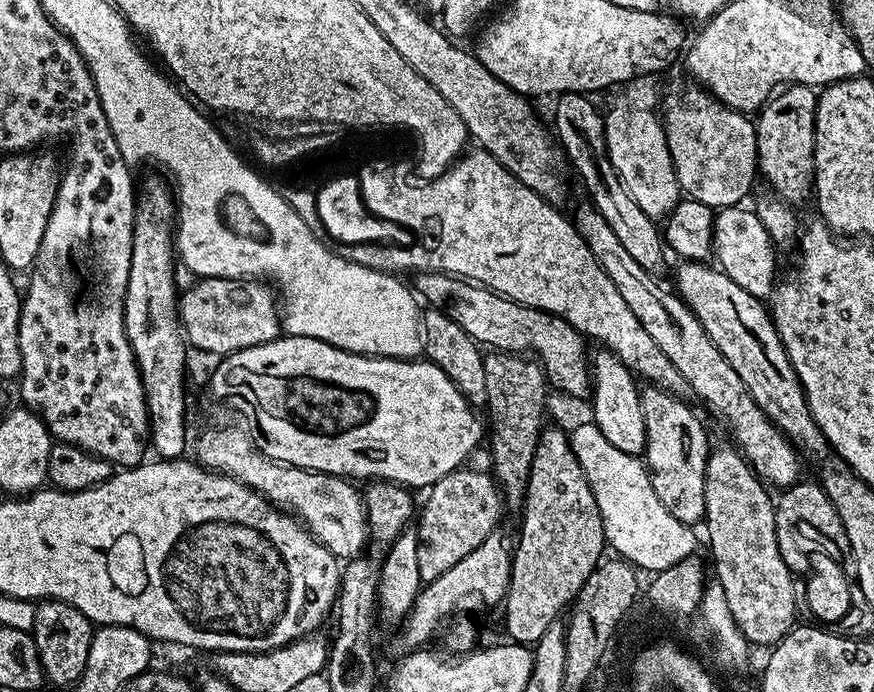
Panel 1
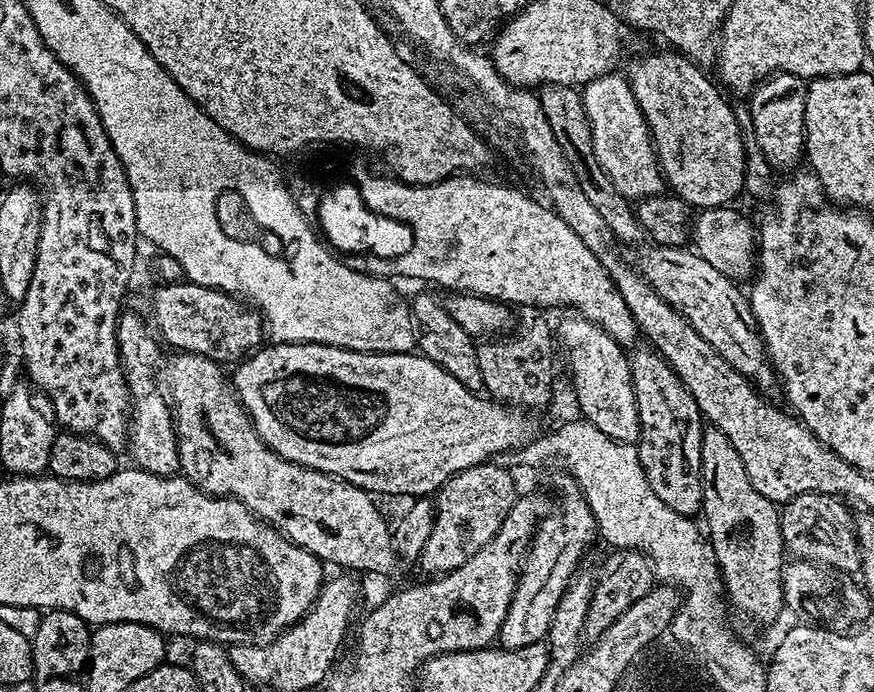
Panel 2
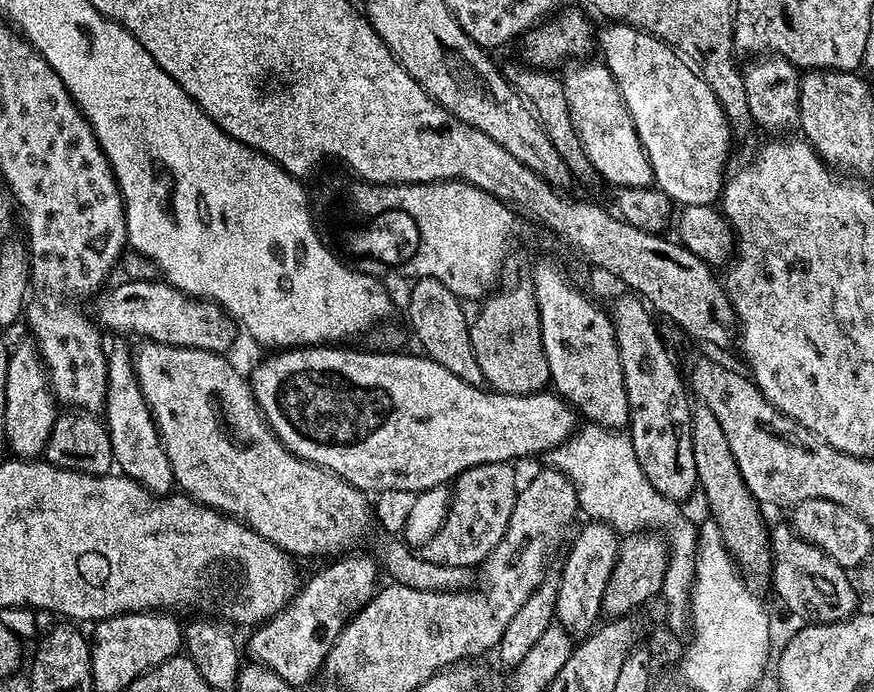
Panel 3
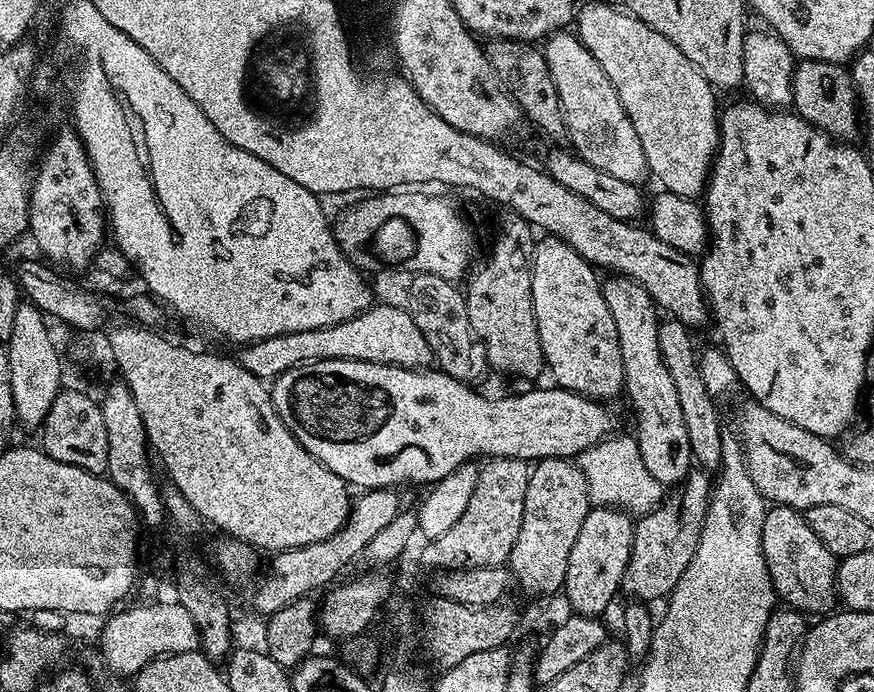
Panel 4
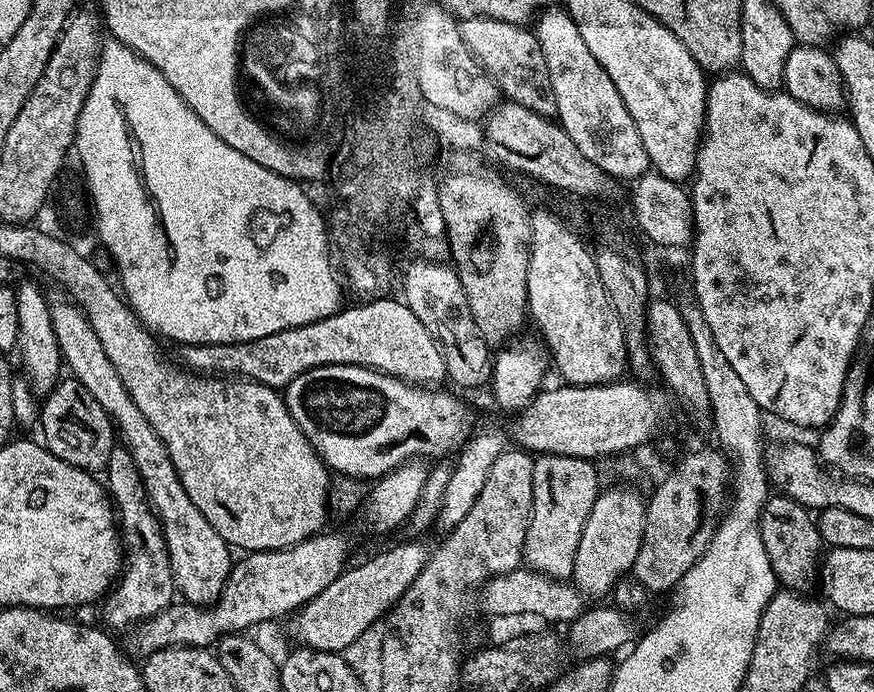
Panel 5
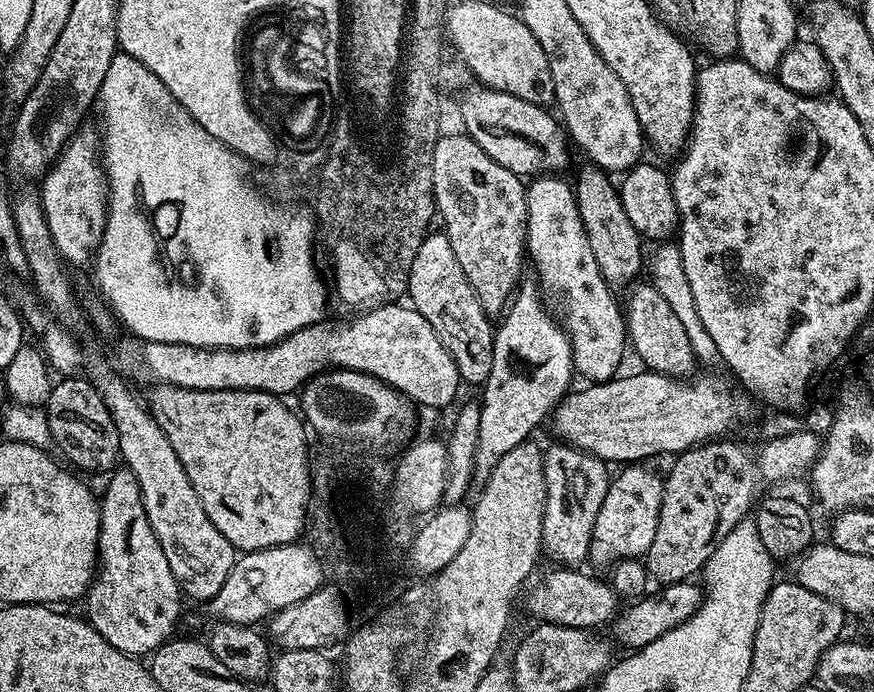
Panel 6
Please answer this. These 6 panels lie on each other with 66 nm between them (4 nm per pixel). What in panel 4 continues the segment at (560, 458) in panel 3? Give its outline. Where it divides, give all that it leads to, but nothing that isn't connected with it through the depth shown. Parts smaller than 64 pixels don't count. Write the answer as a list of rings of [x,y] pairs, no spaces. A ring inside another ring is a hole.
[[[633,435],[605,437],[586,451],[580,453],[576,458],[576,463],[586,478],[589,501],[597,507],[618,507],[621,511],[632,516],[641,516],[660,506],[663,501],[664,486],[660,484],[650,470],[646,469],[646,462],[642,459],[642,454]]]

